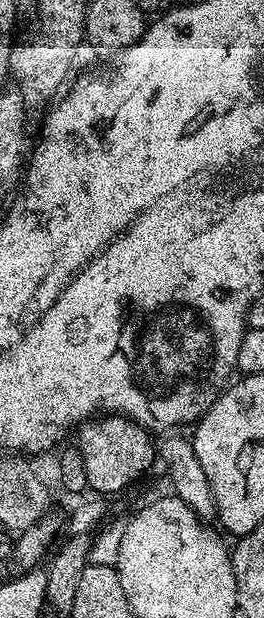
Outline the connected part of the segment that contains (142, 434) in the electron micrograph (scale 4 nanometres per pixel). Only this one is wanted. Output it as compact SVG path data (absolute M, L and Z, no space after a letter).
M99 415L85 421L77 432L76 447L84 458L84 471L88 474L86 487L91 493L122 492L144 475L154 460L156 464L156 444L151 433L124 416Z

